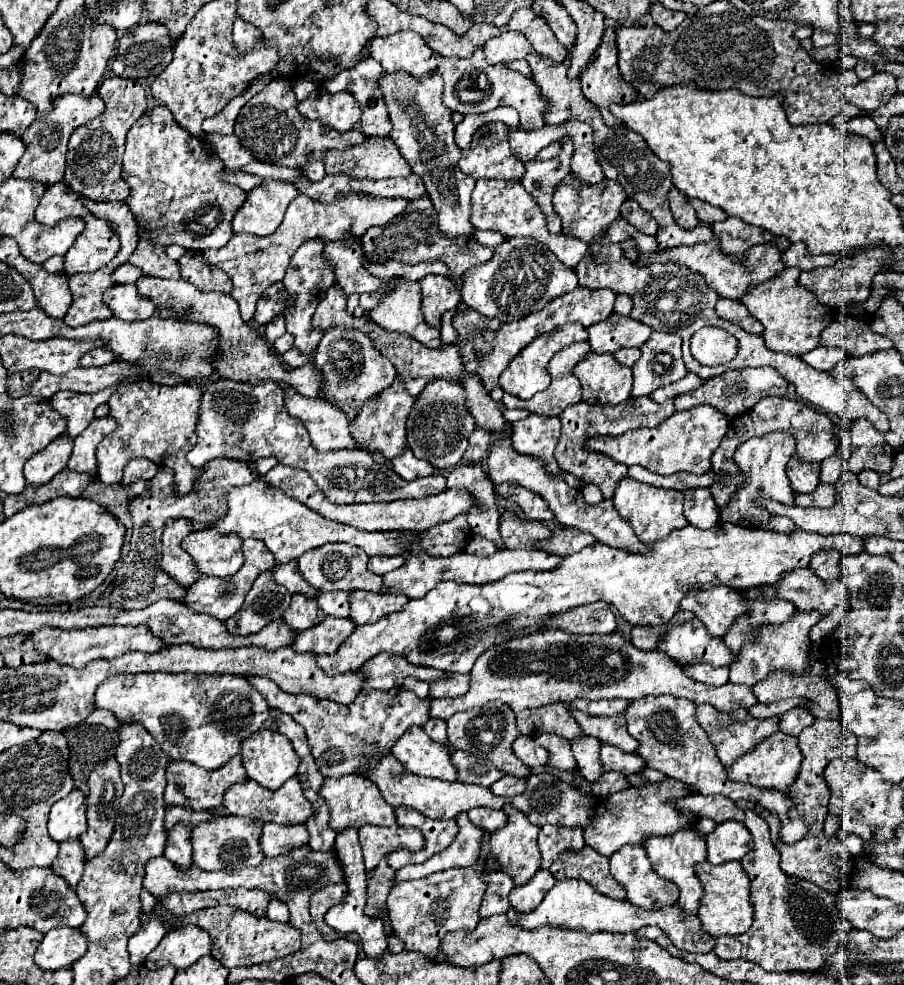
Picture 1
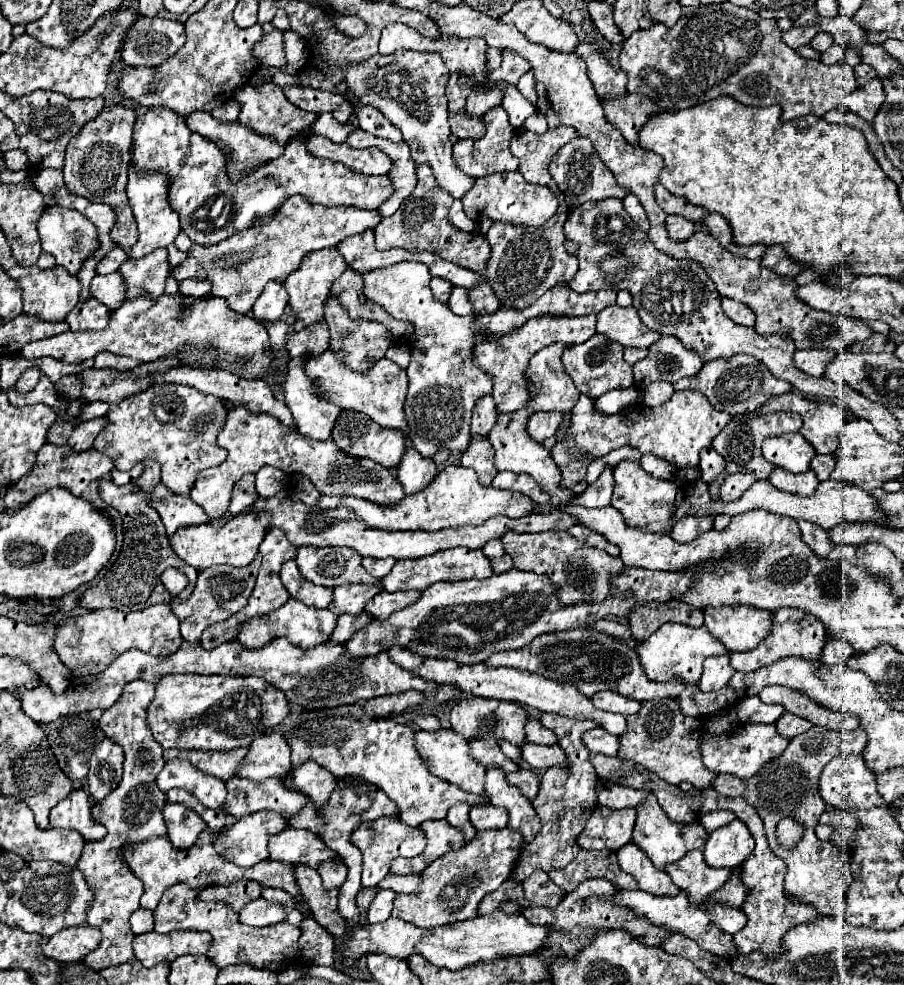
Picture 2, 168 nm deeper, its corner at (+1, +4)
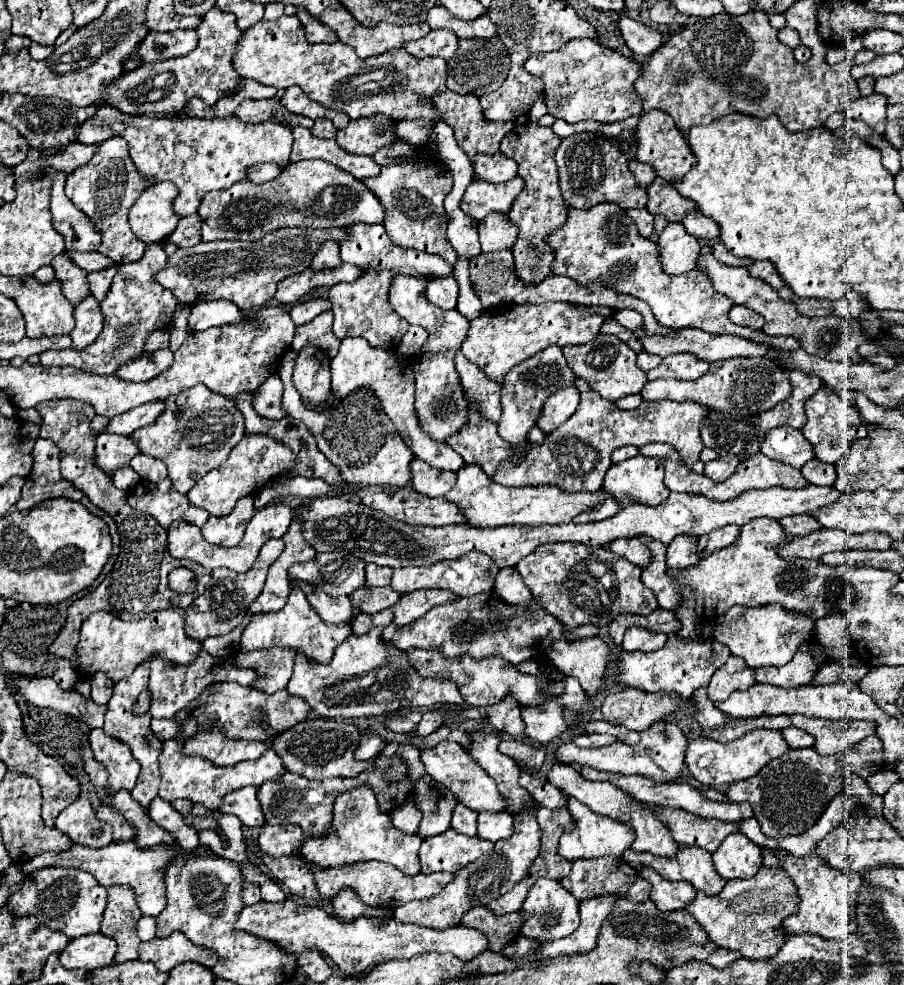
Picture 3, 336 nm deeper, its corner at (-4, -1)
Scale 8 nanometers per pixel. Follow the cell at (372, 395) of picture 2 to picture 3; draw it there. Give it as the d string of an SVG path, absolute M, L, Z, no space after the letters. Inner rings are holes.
M346 337L342 339L338 355L330 361L330 371L332 371L332 391L336 393L338 399L350 395L352 391L360 387L370 387L378 395L386 415L394 421L394 425L398 427L398 433L402 435L402 439L406 441L406 445L414 451L418 459L426 461L430 467L446 469L454 473L460 467L464 467L464 459L448 443L436 443L430 439L430 435L424 435L418 423L416 409L414 409L416 387L414 387L412 367L408 363L400 363L394 351L376 349L366 339L360 339L360 337Z

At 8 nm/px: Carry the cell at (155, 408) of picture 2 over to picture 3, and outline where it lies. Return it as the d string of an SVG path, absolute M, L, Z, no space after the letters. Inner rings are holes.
M196 385L188 391L182 391L182 395L168 397L166 409L160 419L132 433L132 439L144 455L156 457L166 463L168 477L182 495L192 489L196 479L220 467L242 437L244 417L236 403L228 397L210 391L204 385Z

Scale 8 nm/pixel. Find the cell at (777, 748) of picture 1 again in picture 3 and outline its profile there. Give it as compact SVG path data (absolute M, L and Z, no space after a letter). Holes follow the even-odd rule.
M754 729L746 733L742 739L730 741L730 743L718 743L712 739L698 737L692 741L686 749L686 767L690 775L700 781L706 787L724 787L728 783L750 779L756 775L764 765L768 765L772 759L784 755L788 751L788 743L784 741L780 731L768 731L768 729Z

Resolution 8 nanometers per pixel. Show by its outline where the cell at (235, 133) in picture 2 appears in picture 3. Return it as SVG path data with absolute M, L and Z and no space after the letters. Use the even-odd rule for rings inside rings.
M102 105L92 119L86 119L80 127L78 143L102 143L110 137L124 137L130 147L130 157L136 169L152 179L152 183L172 181L178 185L180 195L174 201L178 217L186 217L198 211L200 199L210 191L228 189L246 179L246 171L258 163L288 165L292 149L292 131L280 123L242 123L236 117L196 119L196 117L146 117L124 115L116 107Z

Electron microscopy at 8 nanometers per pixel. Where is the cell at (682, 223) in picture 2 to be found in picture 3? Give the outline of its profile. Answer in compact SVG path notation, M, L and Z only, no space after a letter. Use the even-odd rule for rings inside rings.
M668 223L658 235L660 263L668 275L688 273L696 267L700 241L686 233L682 223Z

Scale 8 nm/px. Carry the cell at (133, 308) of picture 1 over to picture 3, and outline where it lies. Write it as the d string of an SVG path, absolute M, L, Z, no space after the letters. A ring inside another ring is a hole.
M112 265L112 267L104 269L104 271L88 273L90 291L92 291L92 295L94 295L98 301L102 301L102 299L106 297L108 289L110 289L110 283L112 283L112 279L114 279L114 275L116 275L116 271L118 271L118 265Z

